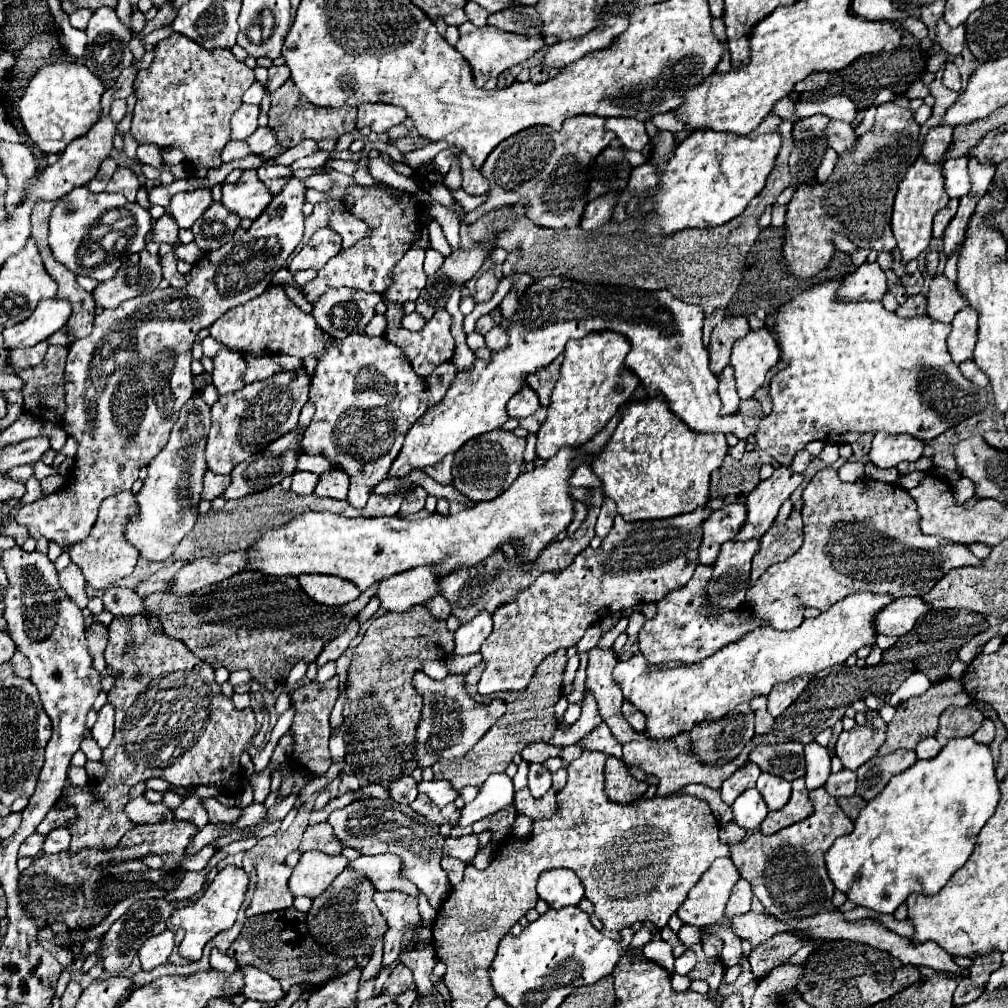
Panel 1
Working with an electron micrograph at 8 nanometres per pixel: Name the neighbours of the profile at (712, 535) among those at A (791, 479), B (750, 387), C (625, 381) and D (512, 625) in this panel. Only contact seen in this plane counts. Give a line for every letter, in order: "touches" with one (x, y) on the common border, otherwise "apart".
A: touches (742, 523)
B: apart
C: apart
D: touches (701, 536)

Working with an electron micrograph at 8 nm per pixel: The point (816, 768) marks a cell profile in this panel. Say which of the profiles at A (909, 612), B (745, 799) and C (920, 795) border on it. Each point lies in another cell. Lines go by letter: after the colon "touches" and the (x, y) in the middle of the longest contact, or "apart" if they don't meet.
A: apart
B: apart
C: apart

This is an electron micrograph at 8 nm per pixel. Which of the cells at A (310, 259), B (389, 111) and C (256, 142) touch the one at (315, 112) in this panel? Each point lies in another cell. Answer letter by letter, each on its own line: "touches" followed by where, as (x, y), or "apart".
A: apart
B: touches (356, 117)
C: touches (274, 134)

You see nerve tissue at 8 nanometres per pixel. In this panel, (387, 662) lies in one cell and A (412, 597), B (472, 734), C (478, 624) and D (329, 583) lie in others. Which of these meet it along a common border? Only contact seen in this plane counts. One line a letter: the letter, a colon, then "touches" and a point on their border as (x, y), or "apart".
A: touches (405, 610)
B: touches (420, 711)
C: touches (453, 643)
D: apart

